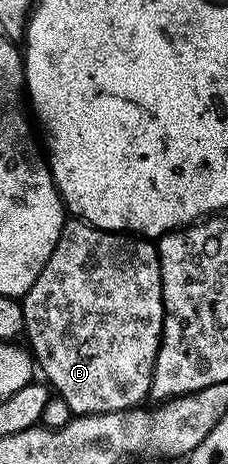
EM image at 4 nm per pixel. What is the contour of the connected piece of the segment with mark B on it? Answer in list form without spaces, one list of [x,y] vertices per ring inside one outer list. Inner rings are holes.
[[[68,219],[64,230],[50,255],[42,275],[34,279],[34,287],[22,298],[24,307],[24,333],[35,364],[44,372],[43,380],[54,390],[55,396],[61,397],[70,407],[73,415],[82,413],[113,413],[123,409],[135,409],[149,400],[152,391],[152,372],[158,359],[160,337],[164,334],[164,296],[162,295],[162,275],[160,274],[160,250],[149,238],[131,233],[113,233],[111,229],[99,229],[88,221]]]

